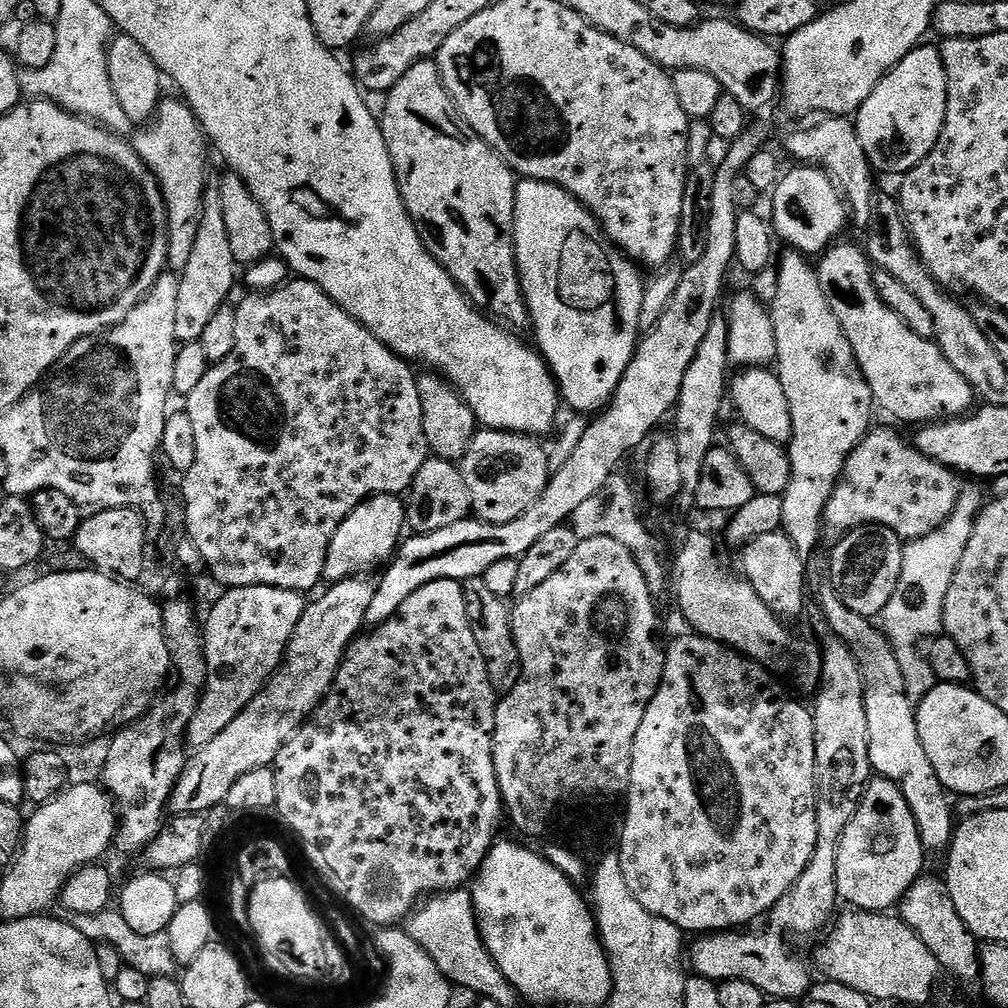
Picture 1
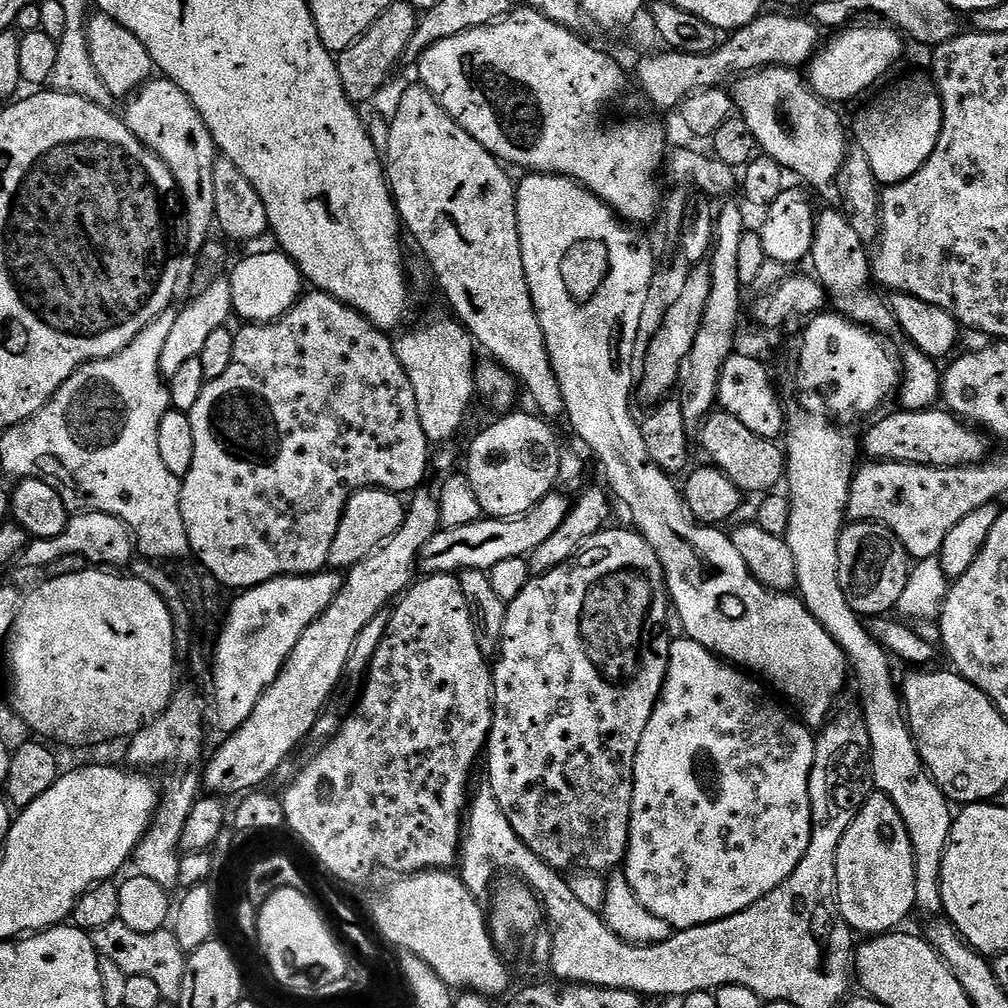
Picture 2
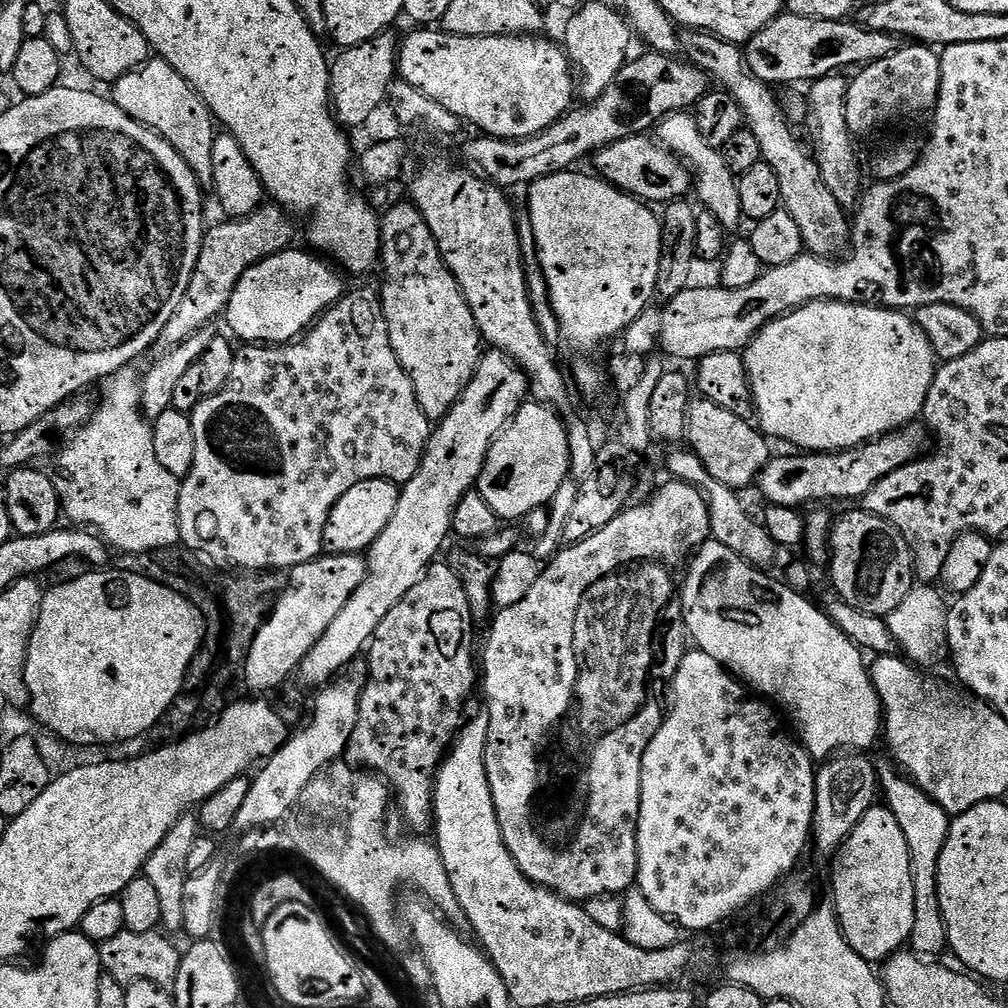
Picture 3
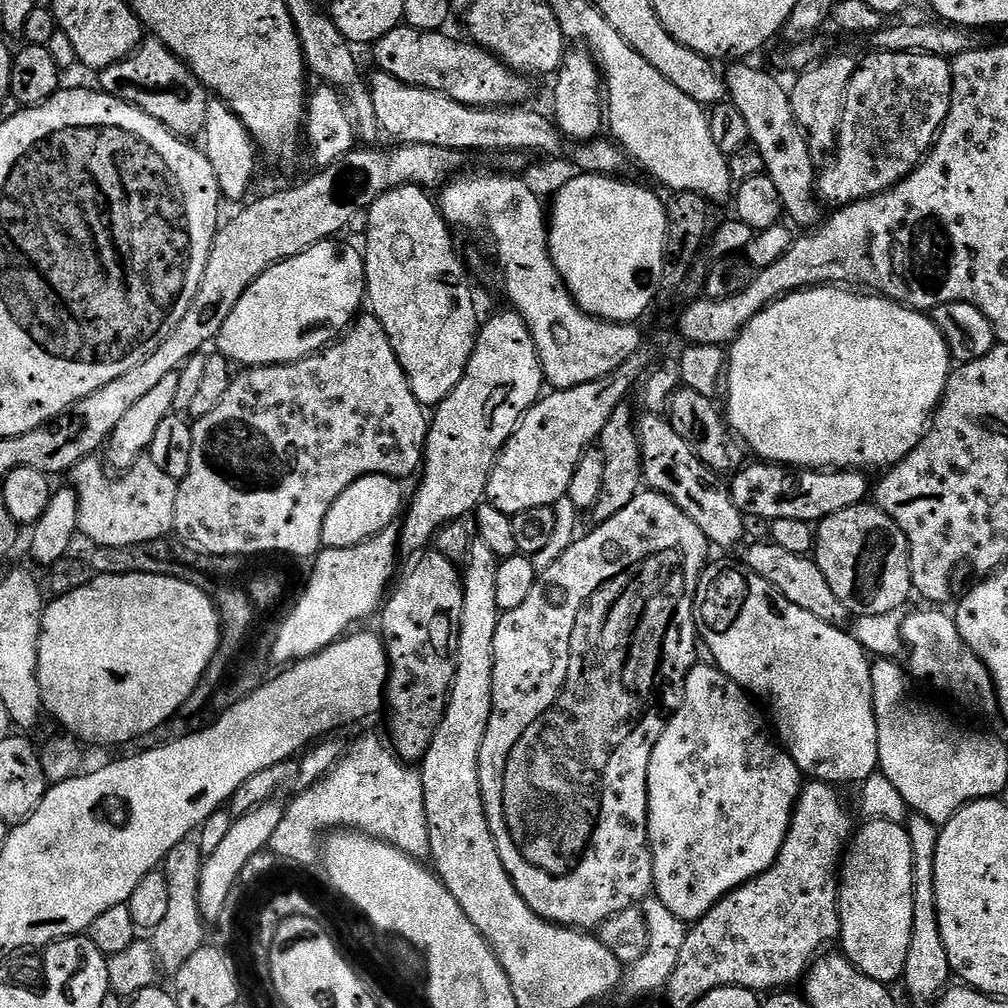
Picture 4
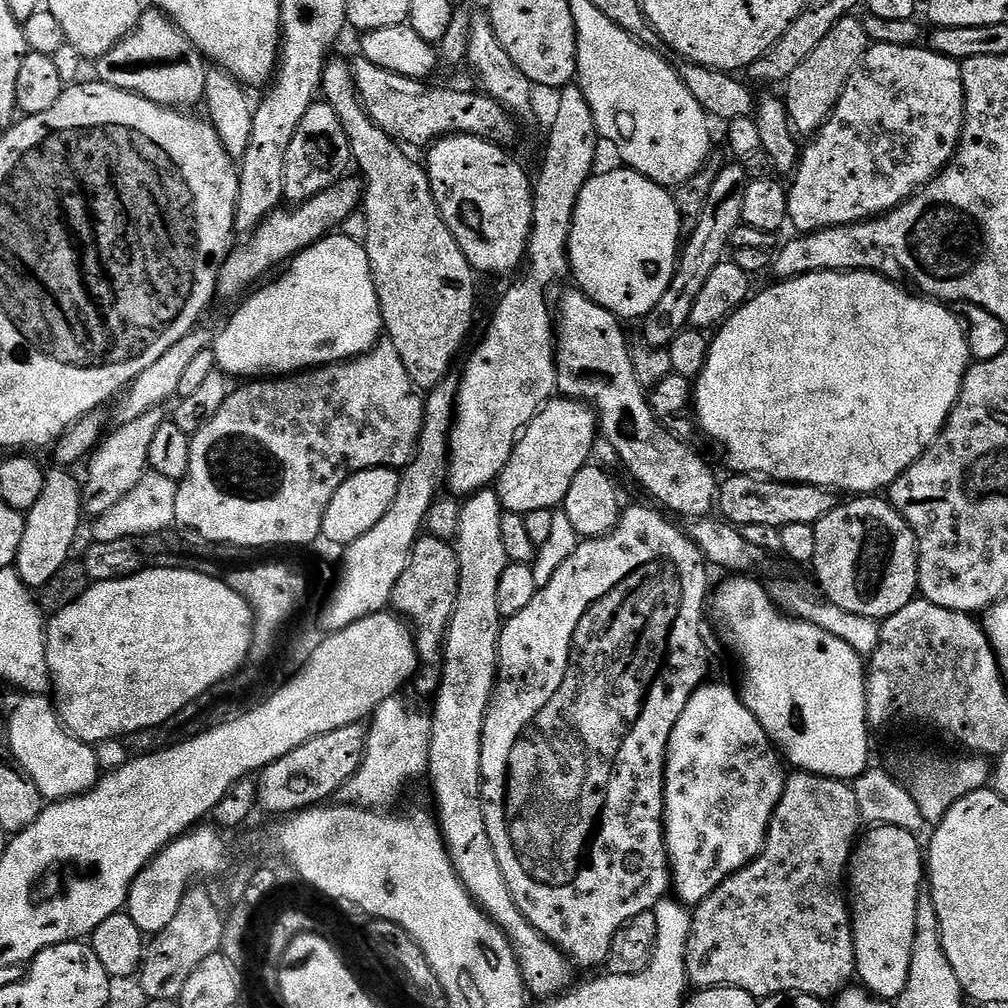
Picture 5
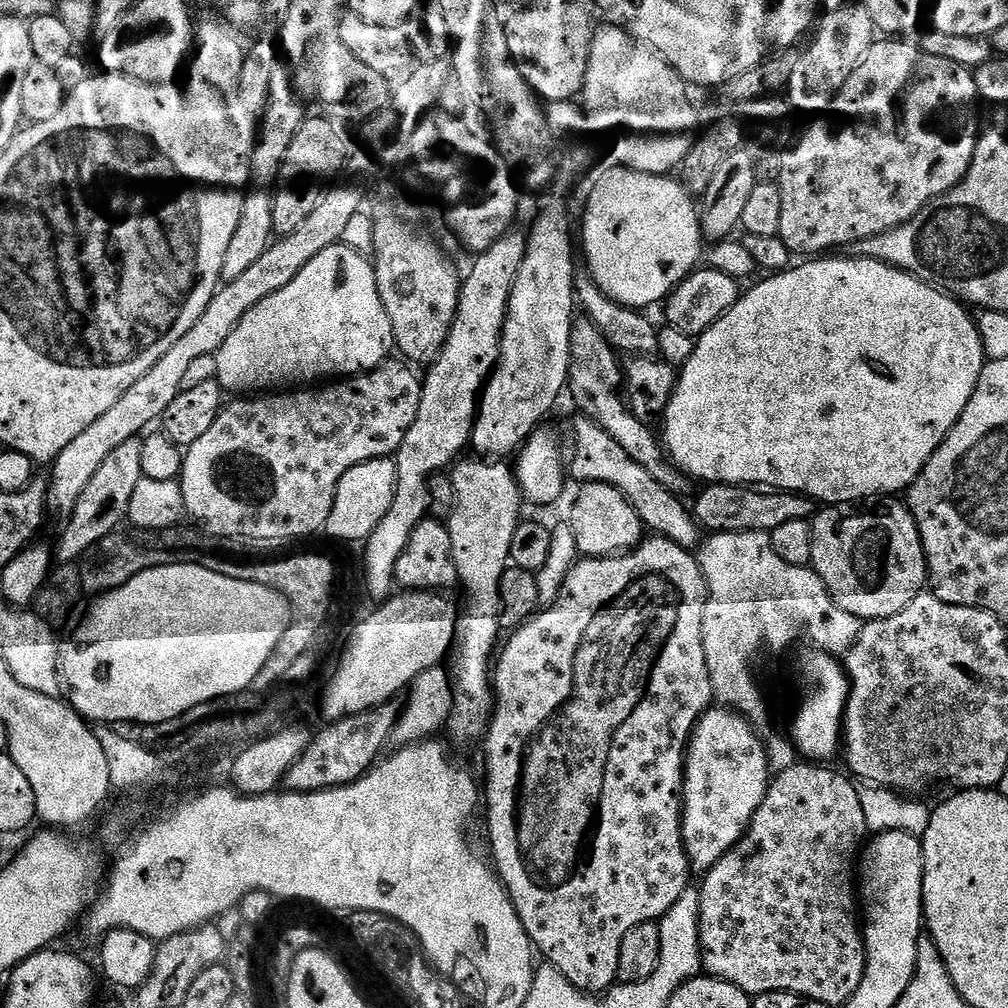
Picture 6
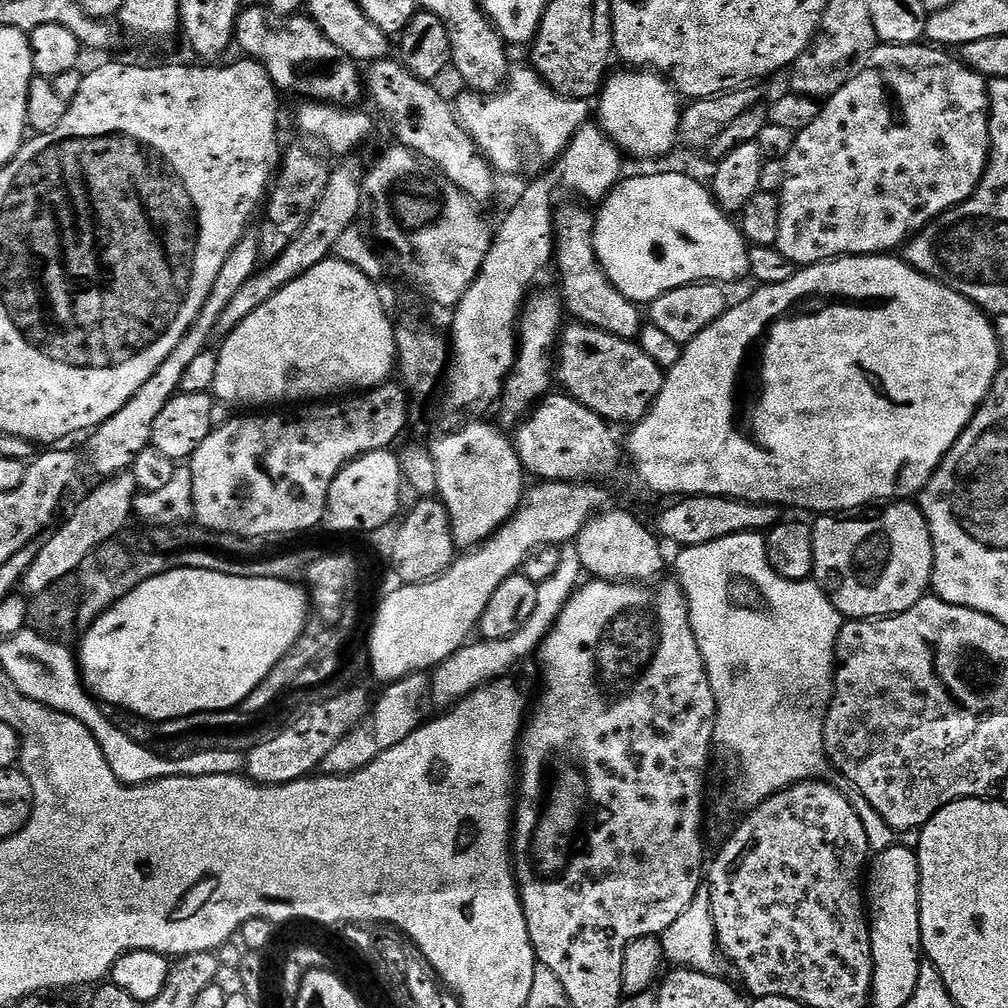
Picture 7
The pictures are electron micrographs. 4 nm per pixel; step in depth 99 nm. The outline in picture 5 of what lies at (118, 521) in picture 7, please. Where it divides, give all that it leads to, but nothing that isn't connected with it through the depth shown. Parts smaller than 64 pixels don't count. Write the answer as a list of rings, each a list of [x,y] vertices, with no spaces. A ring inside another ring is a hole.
[[[160,410],[147,412],[142,414],[142,418],[134,418],[134,422],[121,424],[114,428],[114,432],[109,431],[104,439],[97,444],[86,464],[88,477],[83,477],[82,480],[82,508],[87,515],[89,512],[89,517],[95,518],[114,510],[114,506],[118,506],[118,502],[122,502],[122,498],[126,498],[126,494],[130,494],[130,490],[134,490],[134,486],[138,486],[138,482],[149,471],[150,441],[158,431],[158,426],[163,424],[166,419],[165,413],[162,413],[163,411]]]

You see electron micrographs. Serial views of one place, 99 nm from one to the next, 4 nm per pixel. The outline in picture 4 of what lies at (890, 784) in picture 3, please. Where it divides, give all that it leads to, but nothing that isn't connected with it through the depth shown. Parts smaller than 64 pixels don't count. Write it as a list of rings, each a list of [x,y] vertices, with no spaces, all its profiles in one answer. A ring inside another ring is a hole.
[[[913,815],[907,821],[906,827],[912,847],[914,926],[910,938],[910,950],[906,954],[902,984],[905,984],[916,996],[933,995],[932,997],[935,997],[949,983],[949,981],[947,982],[948,976],[953,975],[953,970],[948,965],[948,951],[942,942],[942,930],[938,922],[936,883],[934,882],[934,862],[936,861],[936,847],[940,834],[937,825],[931,824],[924,816]]]

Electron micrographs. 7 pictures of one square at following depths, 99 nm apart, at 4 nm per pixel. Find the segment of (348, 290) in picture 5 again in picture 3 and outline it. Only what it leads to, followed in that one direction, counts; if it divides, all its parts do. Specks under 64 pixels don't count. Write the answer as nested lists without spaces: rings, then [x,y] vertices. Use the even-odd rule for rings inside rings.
[[[285,250],[250,266],[246,274],[234,286],[230,294],[230,302],[226,309],[228,316],[228,328],[237,336],[238,339],[244,340],[248,346],[283,346],[289,342],[295,341],[304,335],[332,305],[342,299],[346,289],[340,281],[341,273],[335,267],[327,268],[320,259],[315,255],[304,252],[292,252]]]

